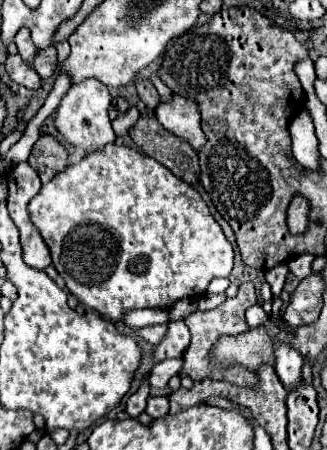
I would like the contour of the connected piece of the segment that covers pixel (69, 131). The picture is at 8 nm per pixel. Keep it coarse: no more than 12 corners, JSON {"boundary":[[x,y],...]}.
{"boundary":[[99,80],[73,84],[55,128],[85,154],[117,136],[111,94]]}

